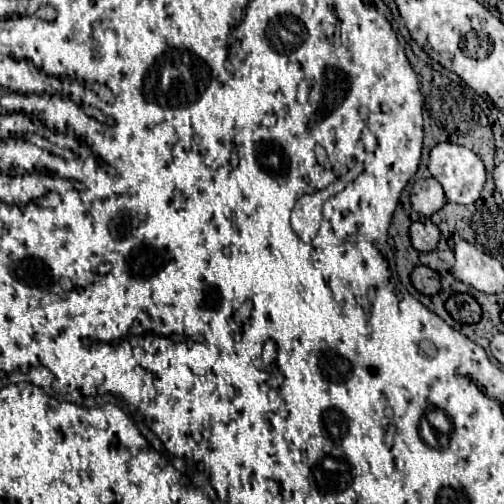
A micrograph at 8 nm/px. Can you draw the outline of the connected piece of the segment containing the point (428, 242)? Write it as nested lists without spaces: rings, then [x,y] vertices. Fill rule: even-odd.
[[[420,219],[420,221],[412,223],[408,235],[410,235],[412,247],[418,251],[424,251],[424,253],[436,249],[438,239],[440,239],[440,231],[430,219]]]

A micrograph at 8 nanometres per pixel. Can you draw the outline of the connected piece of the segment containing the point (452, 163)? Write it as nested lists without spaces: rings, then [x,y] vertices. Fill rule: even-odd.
[[[438,143],[430,151],[428,171],[442,185],[446,199],[452,203],[474,203],[486,181],[480,157],[456,143]]]

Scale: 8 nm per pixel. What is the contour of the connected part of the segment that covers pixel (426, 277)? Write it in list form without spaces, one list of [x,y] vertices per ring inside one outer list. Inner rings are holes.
[[[418,265],[412,273],[410,273],[410,281],[416,287],[416,291],[424,293],[424,295],[436,295],[440,291],[440,277],[436,271],[432,271],[430,267]]]

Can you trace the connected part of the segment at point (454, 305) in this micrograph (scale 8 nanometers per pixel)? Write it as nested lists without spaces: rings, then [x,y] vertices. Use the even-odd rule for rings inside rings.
[[[462,293],[452,295],[446,301],[446,309],[452,315],[452,319],[458,321],[458,323],[478,323],[480,313],[482,313],[476,299],[470,297],[470,295],[462,295]]]

